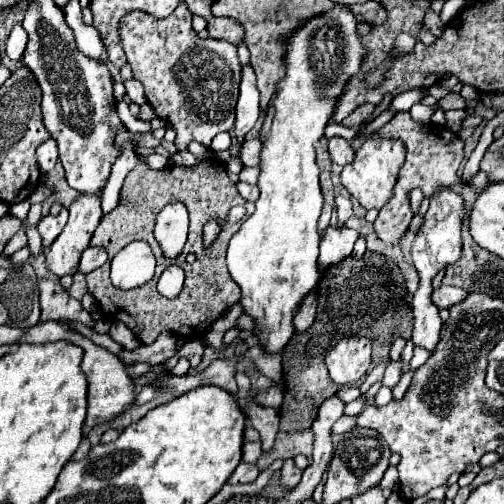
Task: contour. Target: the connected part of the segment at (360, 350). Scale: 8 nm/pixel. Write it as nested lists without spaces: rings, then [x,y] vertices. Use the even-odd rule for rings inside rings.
[[[345,338],[325,358],[331,380],[351,384],[361,380],[371,364],[371,342],[367,338]]]

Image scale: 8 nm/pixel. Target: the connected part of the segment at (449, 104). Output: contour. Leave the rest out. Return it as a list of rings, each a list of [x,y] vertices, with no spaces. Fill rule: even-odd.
[[[451,92],[451,94],[447,94],[445,98],[441,98],[439,100],[439,104],[441,104],[441,108],[443,110],[457,110],[457,108],[461,108],[461,110],[465,110],[465,100],[463,100],[463,96],[459,94],[459,92]]]

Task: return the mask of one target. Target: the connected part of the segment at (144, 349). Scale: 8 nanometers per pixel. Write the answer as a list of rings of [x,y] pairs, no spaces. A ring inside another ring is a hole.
[[[163,332],[151,346],[139,346],[135,352],[121,352],[121,360],[131,366],[133,362],[149,362],[149,364],[159,364],[163,360],[169,360],[171,356],[177,354],[177,336],[171,332]]]

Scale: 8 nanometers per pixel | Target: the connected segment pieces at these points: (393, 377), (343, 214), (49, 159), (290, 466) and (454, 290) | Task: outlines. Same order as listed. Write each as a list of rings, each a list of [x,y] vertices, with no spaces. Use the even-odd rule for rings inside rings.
[[[401,360],[392,361],[385,370],[384,377],[381,380],[382,386],[392,389],[401,377]]]
[[[337,196],[335,198],[335,207],[339,224],[345,224],[345,220],[349,220],[351,214],[353,214],[353,210],[351,210],[351,200],[345,198],[345,196]]]
[[[53,138],[45,140],[39,148],[37,148],[37,162],[39,162],[39,168],[49,172],[53,170],[55,162],[57,162],[57,144]]]
[[[289,458],[289,460],[283,462],[283,468],[281,468],[281,484],[283,484],[283,486],[295,486],[295,484],[299,484],[301,474],[303,474],[303,470],[299,470],[299,468],[293,464],[293,460]]]
[[[441,286],[437,290],[433,290],[431,298],[437,304],[437,308],[451,308],[453,304],[459,304],[459,300],[467,298],[469,292],[463,292],[463,288],[457,286]]]

